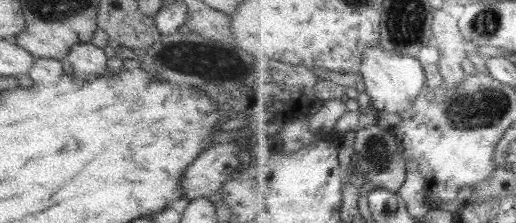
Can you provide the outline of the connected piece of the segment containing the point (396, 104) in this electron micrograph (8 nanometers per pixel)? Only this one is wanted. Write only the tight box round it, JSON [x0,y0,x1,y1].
[359,45,426,113]

